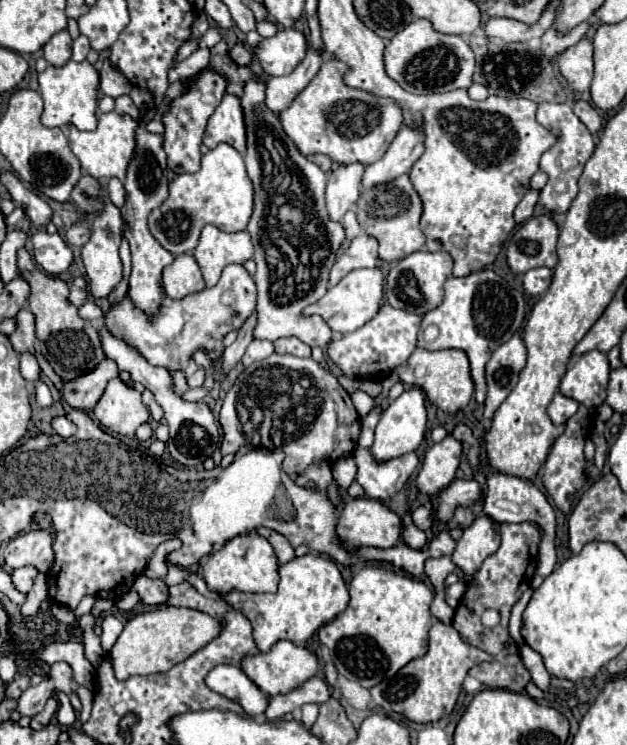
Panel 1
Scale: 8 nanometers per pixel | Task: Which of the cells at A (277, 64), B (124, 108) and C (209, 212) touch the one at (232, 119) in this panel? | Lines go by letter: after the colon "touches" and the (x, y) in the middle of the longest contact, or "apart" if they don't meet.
A: apart
B: apart
C: touches (230, 145)

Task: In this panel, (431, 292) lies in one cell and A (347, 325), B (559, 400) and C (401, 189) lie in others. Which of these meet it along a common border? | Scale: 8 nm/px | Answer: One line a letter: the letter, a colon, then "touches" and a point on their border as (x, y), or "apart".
A: touches (384, 283)
B: apart
C: touches (407, 255)

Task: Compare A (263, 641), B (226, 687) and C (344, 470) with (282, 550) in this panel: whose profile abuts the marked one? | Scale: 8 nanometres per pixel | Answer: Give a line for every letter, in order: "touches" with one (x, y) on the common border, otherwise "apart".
A: touches (287, 561)
B: apart
C: apart

